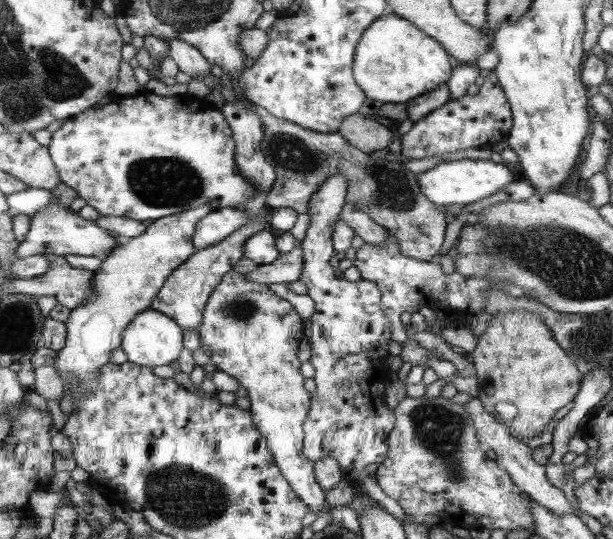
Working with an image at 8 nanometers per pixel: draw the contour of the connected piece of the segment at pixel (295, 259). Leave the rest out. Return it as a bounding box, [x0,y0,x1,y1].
[249,248,304,284]

